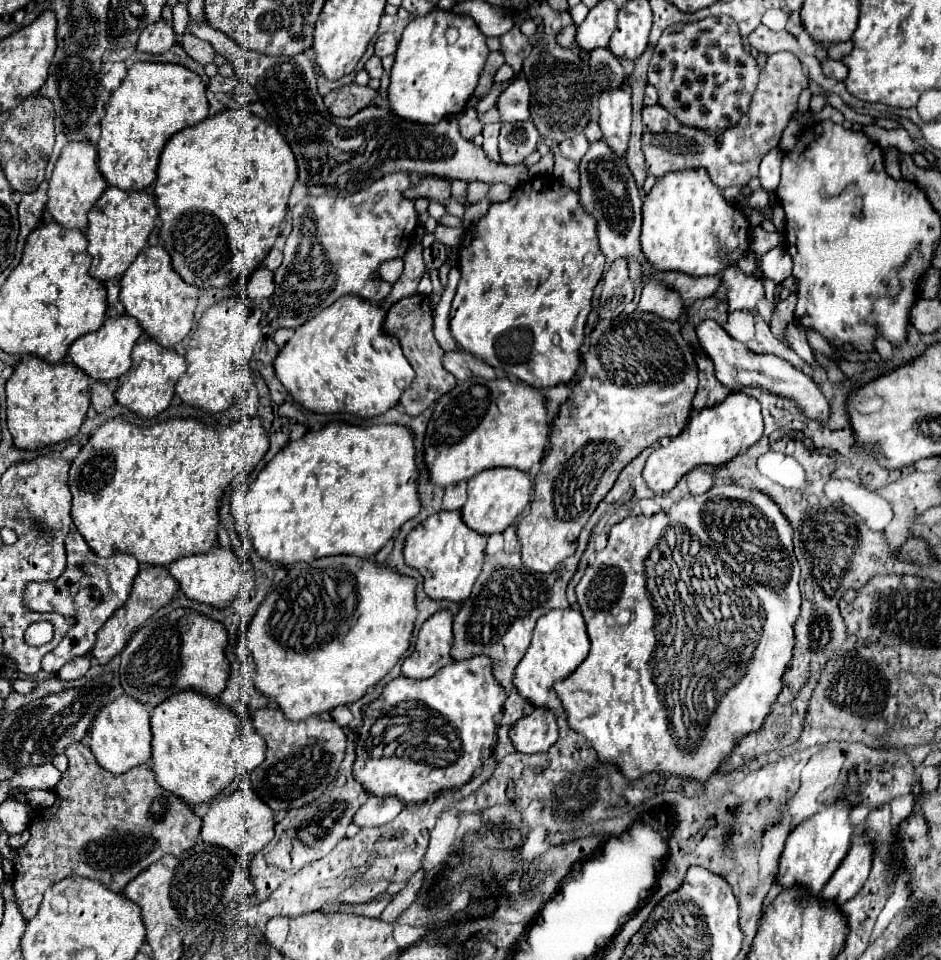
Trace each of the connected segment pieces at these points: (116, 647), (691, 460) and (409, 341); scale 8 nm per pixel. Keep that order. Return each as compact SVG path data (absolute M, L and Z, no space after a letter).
M141 566L141 568L139 568L139 574L135 576L133 592L131 592L127 604L121 606L121 608L107 620L107 624L105 624L103 628L99 628L99 632L97 632L97 642L95 642L93 650L91 650L91 654L95 656L95 660L97 660L99 664L107 664L113 656L117 656L117 654L125 648L125 644L131 640L133 632L135 632L147 618L151 618L159 608L163 608L165 604L171 602L171 598L173 598L173 594L177 592L177 588L179 588L179 586L175 584L175 580L171 578L171 574L167 572L165 566Z
M731 392L721 404L713 408L705 408L691 418L691 422L683 428L683 432L669 440L667 446L655 448L655 452L647 458L643 468L643 478L655 494L665 494L675 488L675 484L693 468L709 464L719 466L733 460L737 454L753 446L763 434L763 418L759 402L747 394Z
M415 294L415 296L403 298L397 304L393 304L385 318L385 332L399 338L401 348L405 346L405 358L409 360L409 364L415 370L415 380L413 380L411 388L403 392L401 404L409 416L419 416L423 410L427 410L431 404L435 404L435 400L439 400L445 392L449 392L449 388L453 388L457 384L457 380L453 376L449 376L449 372L445 372L445 368L441 366L445 352L433 336L433 312L429 306L429 298Z

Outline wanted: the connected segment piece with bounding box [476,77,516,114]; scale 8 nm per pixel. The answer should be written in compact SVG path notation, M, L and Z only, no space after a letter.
M514 79L510 81L503 82L502 84L498 85L494 90L492 90L487 96L485 96L482 100L480 100L479 104L477 105L476 111L479 114L485 113L487 110L489 110L491 107L496 106L497 98L499 97L499 94L513 81Z

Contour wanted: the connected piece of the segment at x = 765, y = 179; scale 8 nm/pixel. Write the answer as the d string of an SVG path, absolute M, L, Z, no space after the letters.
M773 150L769 152L763 160L761 160L761 168L759 168L759 182L761 182L761 188L767 190L767 192L773 192L779 184L779 174L781 174L781 160L783 160L783 154L781 150Z

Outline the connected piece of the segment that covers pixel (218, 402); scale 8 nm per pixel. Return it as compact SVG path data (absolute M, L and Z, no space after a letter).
M241 298L221 300L205 310L187 346L187 370L175 384L175 394L187 406L217 414L247 396L253 388L249 364L253 348L261 338L259 318L261 312L249 312Z

